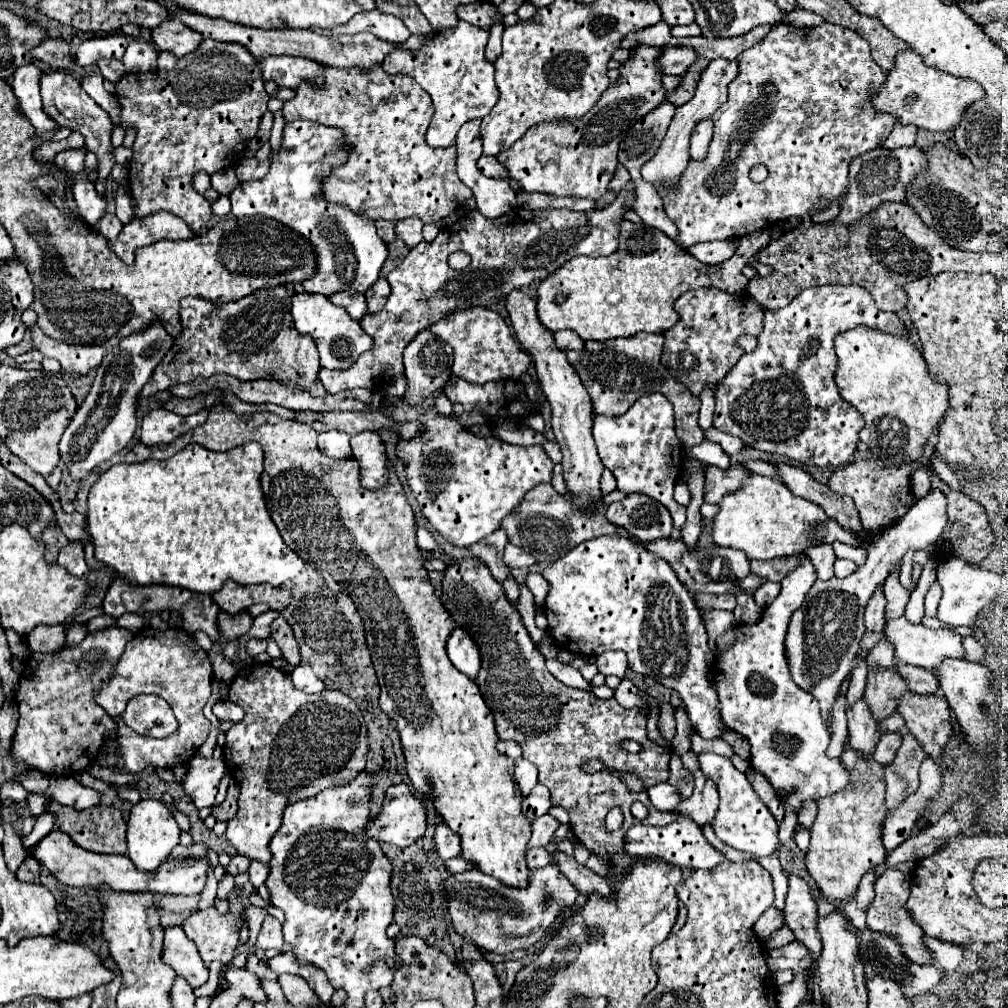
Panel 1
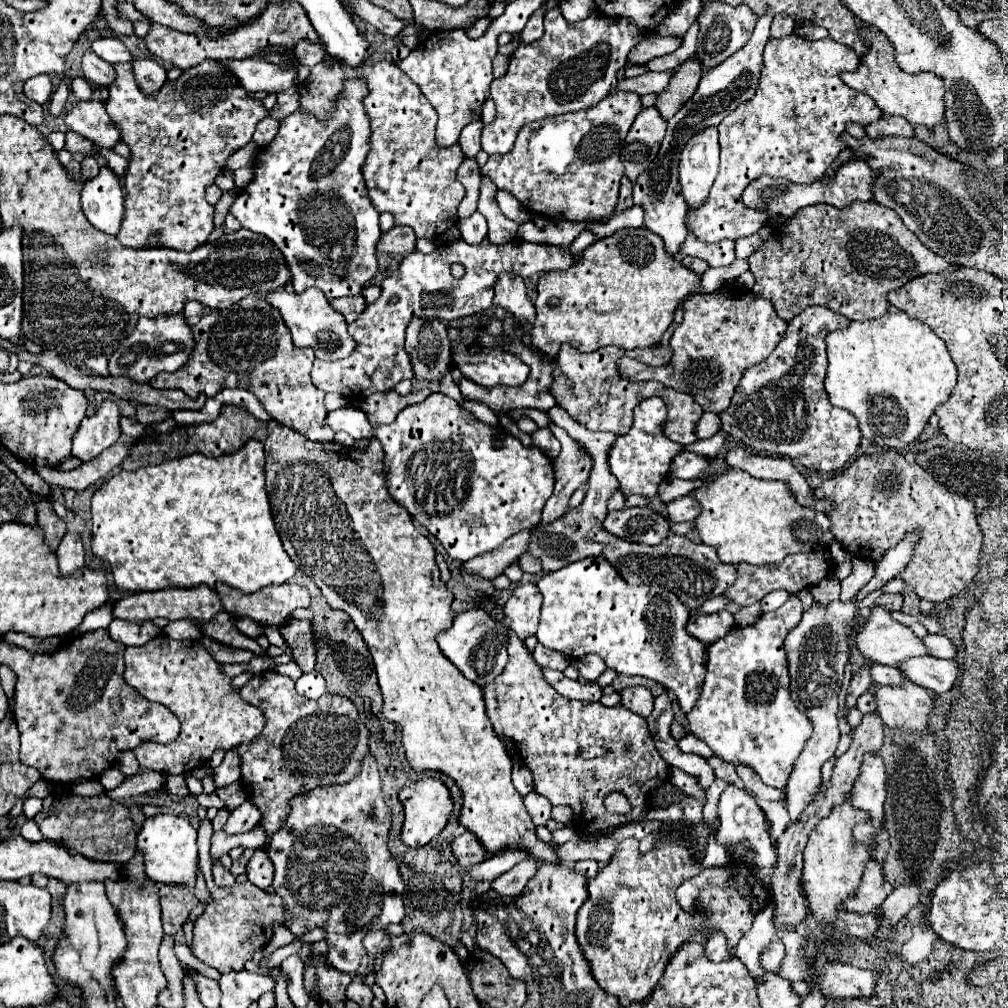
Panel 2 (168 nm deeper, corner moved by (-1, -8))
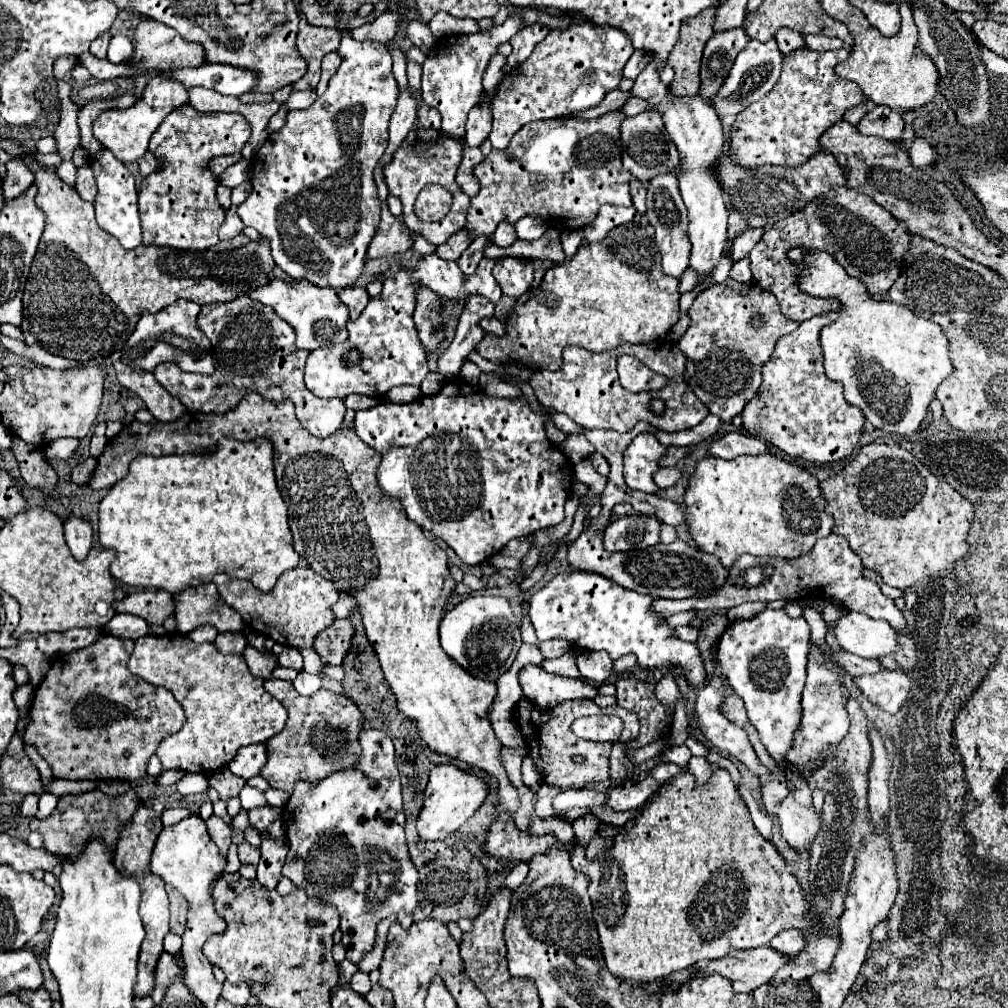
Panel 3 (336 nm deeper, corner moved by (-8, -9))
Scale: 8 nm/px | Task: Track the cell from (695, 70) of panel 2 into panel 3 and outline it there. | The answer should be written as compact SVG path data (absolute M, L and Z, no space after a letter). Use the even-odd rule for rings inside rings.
M705 9L705 13L699 13L681 25L681 37L677 39L673 53L669 53L669 67L675 71L675 79L669 83L669 91L675 97L699 95L699 67L703 47L713 35L713 21L713 9Z

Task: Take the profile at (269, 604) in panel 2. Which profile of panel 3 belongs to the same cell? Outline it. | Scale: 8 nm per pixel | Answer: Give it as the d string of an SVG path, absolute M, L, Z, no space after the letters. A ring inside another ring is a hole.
M297 567L293 571L287 571L269 593L261 593L253 587L251 581L235 579L227 573L217 573L213 583L217 585L221 597L233 609L237 609L237 613L245 621L245 627L265 637L273 637L281 645L311 647L317 633L329 627L335 619L331 613L331 605L339 599L339 591L333 583L329 583L309 567Z

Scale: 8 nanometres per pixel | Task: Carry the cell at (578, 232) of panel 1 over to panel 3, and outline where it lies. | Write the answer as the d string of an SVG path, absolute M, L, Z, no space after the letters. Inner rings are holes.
M425 255L413 269L401 269L389 279L383 281L383 291L379 297L371 299L365 311L347 323L349 339L341 345L331 345L323 349L315 349L309 353L307 367L305 367L305 385L317 397L339 397L345 399L351 393L367 395L367 397L385 397L397 385L421 385L427 369L427 359L423 347L419 345L417 329L413 325L413 311L415 311L415 297L421 287L435 291L439 297L449 301L465 301L471 293L481 293L481 297L489 297L489 301L501 299L501 287L491 275L493 265L497 259L483 257L477 273L473 277L465 277L455 261L445 261L441 257ZM357 349L361 351L361 363L357 367L347 367L345 355L347 351Z

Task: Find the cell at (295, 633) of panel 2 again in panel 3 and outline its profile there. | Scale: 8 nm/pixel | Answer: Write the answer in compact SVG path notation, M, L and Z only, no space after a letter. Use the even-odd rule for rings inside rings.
M335 619L325 633L317 635L317 641L313 643L313 649L321 655L321 661L325 665L341 665L345 653L351 647L353 627L349 619Z

